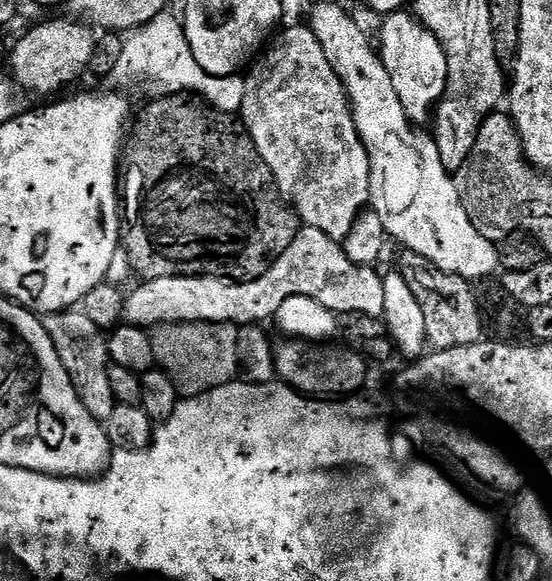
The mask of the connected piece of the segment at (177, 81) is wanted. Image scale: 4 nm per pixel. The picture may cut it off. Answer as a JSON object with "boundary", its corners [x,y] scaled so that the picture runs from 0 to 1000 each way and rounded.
{"boundary":[[[292,28],[277,40],[252,43],[226,60],[221,98],[203,122],[205,133],[221,138],[237,120],[250,122],[275,141],[277,160],[286,165],[328,160],[368,134],[368,122],[351,102],[350,84],[335,65],[332,46],[319,41],[312,50],[299,34]]]}

